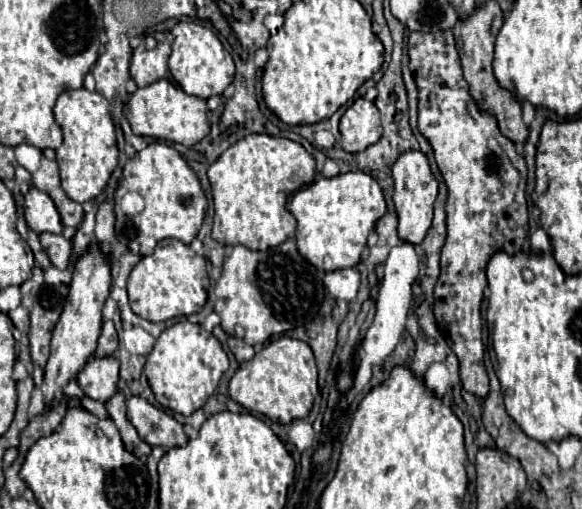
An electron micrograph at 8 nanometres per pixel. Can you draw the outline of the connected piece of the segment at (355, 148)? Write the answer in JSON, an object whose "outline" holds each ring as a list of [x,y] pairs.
{"outline":[[[365,98],[355,100],[339,122],[341,146],[345,152],[363,152],[381,138],[381,114]]]}

